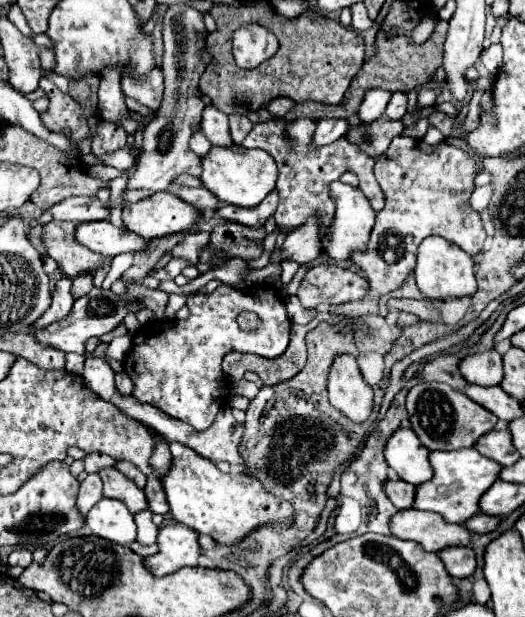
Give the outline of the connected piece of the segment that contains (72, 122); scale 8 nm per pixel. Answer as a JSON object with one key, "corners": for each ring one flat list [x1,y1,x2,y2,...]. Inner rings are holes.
{"corners":[[42,77,40,81,40,89,44,89,44,93,50,99,48,111,40,115,44,119,44,125,58,133,62,131,62,127,68,127,72,131,72,143,82,141,88,135,88,123,82,117,80,105,68,93,60,91,46,77]]}

